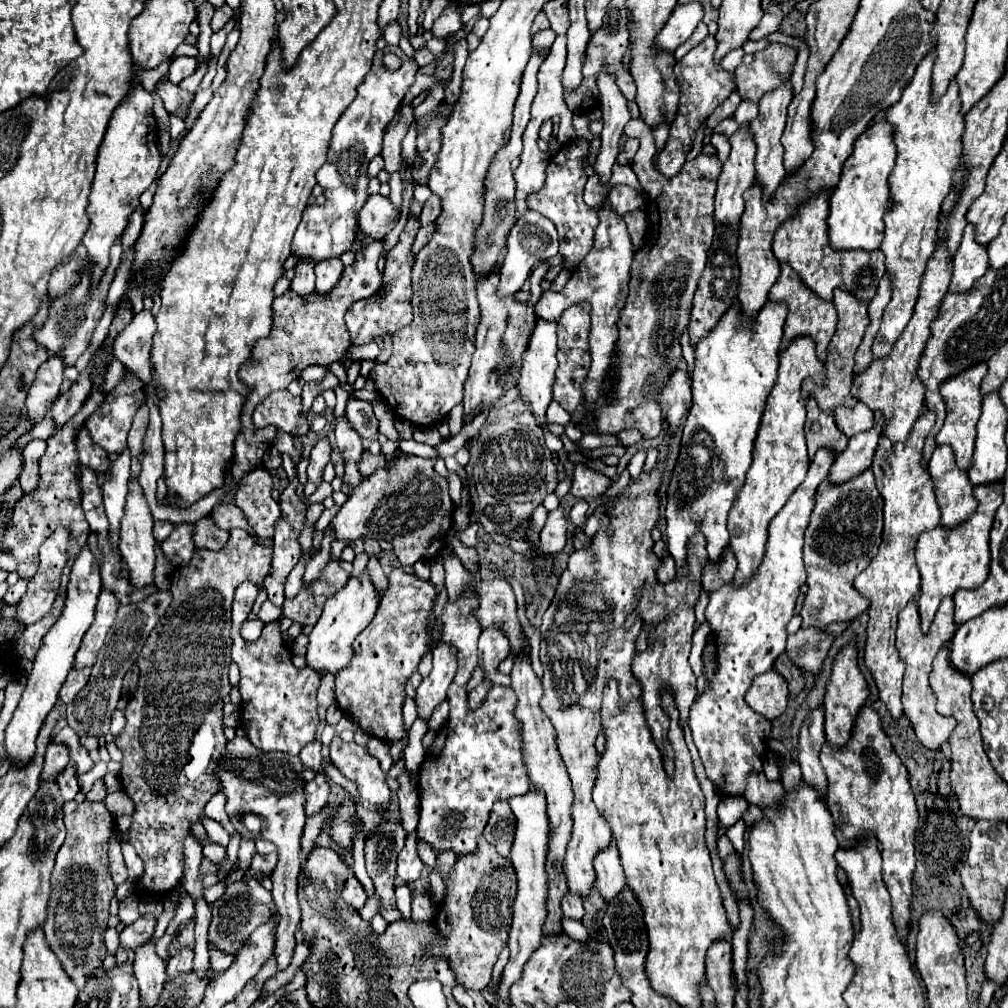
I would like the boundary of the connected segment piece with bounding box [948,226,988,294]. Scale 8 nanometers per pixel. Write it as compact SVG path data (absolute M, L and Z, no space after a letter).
M972 226L964 228L964 236L958 252L952 260L952 282L948 292L970 292L978 278L982 278L988 270L988 254L984 254L984 246L974 242Z

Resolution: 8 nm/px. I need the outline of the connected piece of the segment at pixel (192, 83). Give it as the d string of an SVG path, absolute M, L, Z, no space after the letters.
M206 56L204 62L198 64L198 70L196 70L192 76L188 76L186 80L182 80L178 86L180 86L182 90L186 90L186 92L196 92L198 86L200 86L200 82L202 82L202 78L204 78L204 74L208 72L208 62L210 62L210 56Z

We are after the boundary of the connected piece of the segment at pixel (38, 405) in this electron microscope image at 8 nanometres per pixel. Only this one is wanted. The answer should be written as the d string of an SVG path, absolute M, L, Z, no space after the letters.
M54 354L38 368L36 380L26 398L28 420L32 422L32 426L44 420L48 404L60 396L62 380L64 380L64 360Z

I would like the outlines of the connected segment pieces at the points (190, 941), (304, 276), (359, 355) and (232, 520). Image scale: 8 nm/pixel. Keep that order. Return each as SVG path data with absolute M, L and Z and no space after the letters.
M190 920L186 926L182 926L178 938L170 944L170 952L172 952L172 956L174 956L180 948L184 948L184 946L194 948L194 920Z
M298 262L294 268L294 278L290 282L290 290L308 296L314 292L314 266L308 266L308 262Z
M376 342L364 344L364 346L350 346L352 360L376 360L380 354L380 346Z
M228 502L228 504L218 504L212 512L210 512L210 518L214 520L214 524L218 526L218 528L222 528L222 530L234 530L234 528L248 528L250 530L250 526L246 524L246 518L244 518L244 514L240 512L240 508L238 506L234 506L232 502Z

